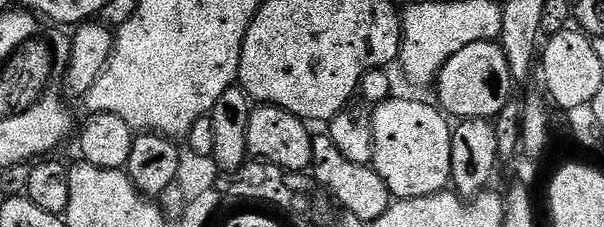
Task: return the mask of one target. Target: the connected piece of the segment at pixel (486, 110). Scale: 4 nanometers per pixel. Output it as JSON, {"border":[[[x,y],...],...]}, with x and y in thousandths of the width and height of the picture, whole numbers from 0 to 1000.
{"border":[[[821,181],[778,189],[765,207],[758,242],[745,242],[745,260],[735,282],[727,339],[719,361],[720,392],[724,427],[720,441],[727,476],[743,520],[770,533],[821,524],[851,427],[844,278],[839,273],[834,220]]]}

